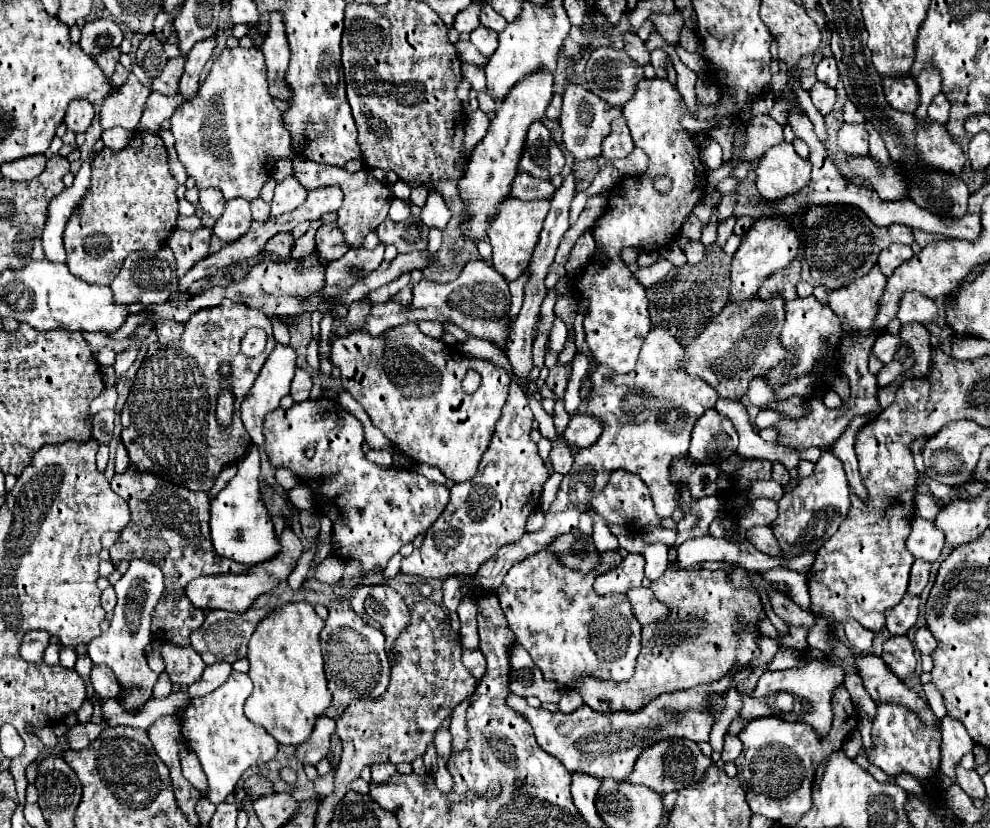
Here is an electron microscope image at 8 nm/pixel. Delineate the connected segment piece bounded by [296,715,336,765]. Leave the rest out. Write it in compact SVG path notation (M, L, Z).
M320 715L316 719L316 725L312 729L312 735L296 745L296 759L300 763L310 763L310 765L316 765L320 759L324 759L330 751L330 735L334 733L334 719L326 717L326 715Z

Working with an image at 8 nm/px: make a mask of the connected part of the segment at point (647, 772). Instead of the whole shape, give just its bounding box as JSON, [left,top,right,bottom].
[628,739,712,791]

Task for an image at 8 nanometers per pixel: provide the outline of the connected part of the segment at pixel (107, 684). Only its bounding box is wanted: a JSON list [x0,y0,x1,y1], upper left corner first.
[90,667,122,699]

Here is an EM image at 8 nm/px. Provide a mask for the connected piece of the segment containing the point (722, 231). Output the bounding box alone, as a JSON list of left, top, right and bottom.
[716,217,736,247]

